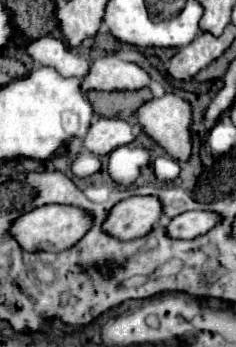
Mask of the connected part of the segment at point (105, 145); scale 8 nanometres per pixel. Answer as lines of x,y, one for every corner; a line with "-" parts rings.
98,117
90,125
90,131
84,139
84,147
96,155
108,155
114,149
134,141
132,125
122,119
104,119

